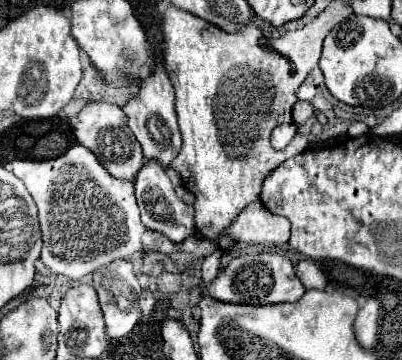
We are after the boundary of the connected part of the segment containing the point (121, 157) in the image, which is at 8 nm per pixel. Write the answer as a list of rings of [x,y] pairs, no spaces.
[[[90,101],[78,113],[76,119],[78,121],[72,129],[76,143],[94,151],[94,155],[98,157],[102,167],[106,167],[106,171],[110,171],[110,175],[116,175],[118,179],[132,179],[134,181],[136,173],[144,165],[144,155],[142,155],[142,149],[138,147],[138,141],[134,139],[134,135],[130,135],[130,129],[126,125],[126,113],[118,105]]]

